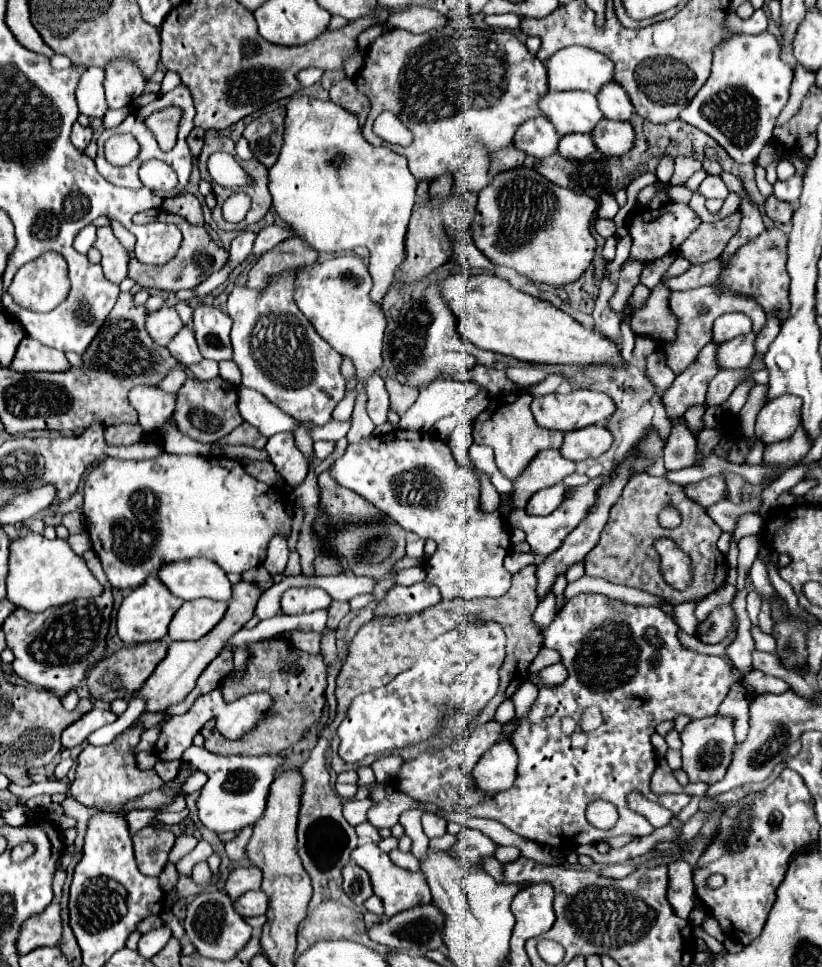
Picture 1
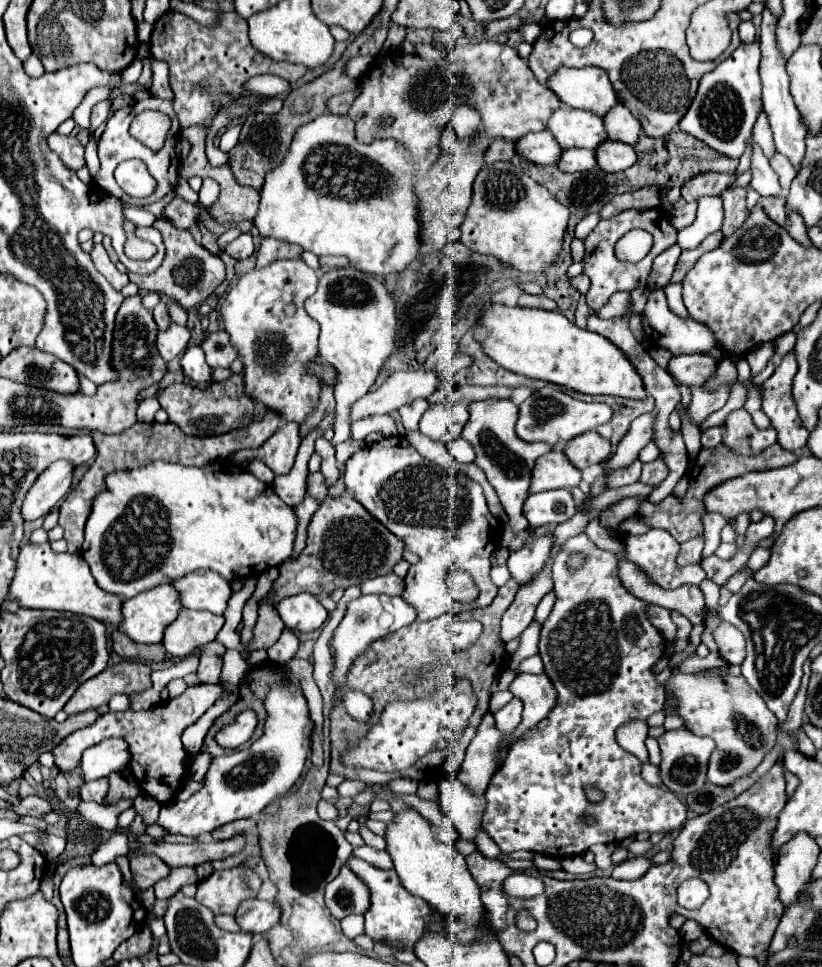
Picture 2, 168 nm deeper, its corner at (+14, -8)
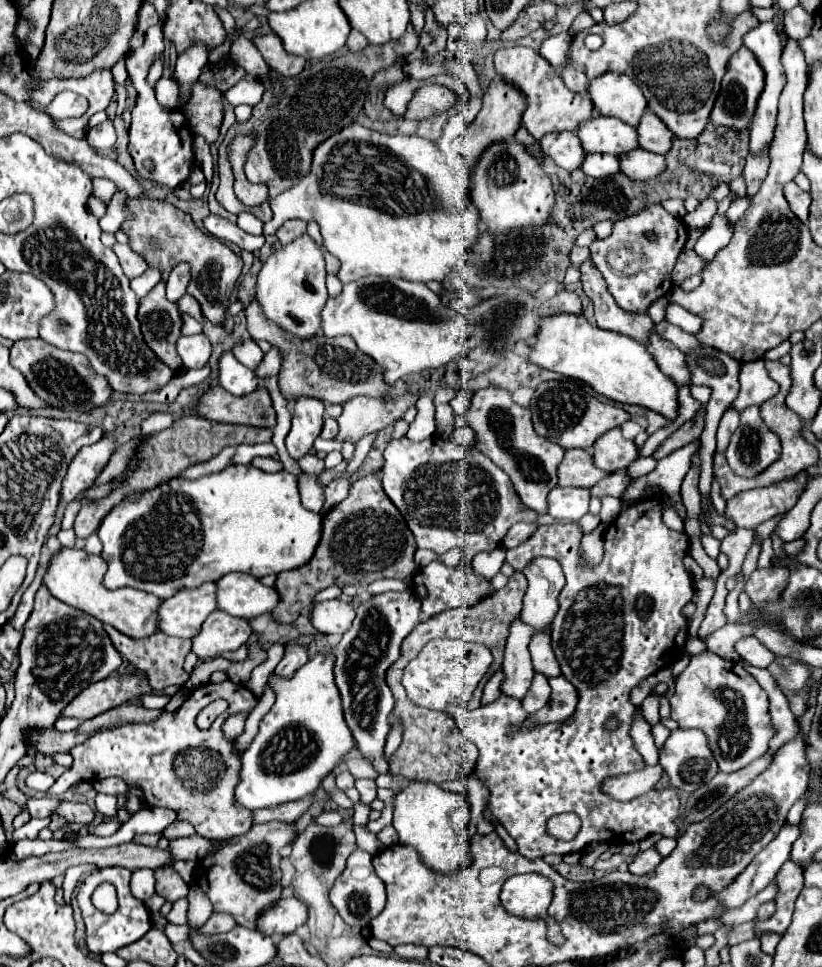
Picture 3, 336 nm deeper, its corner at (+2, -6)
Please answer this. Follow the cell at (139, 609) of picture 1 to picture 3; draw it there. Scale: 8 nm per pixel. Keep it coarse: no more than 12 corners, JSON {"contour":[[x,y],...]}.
{"contour":[[214,582],[160,602],[158,628],[192,638],[216,610]]}

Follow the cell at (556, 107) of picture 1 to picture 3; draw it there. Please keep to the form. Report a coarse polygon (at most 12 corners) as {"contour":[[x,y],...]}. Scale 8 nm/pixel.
{"contour":[[596,114],[576,130],[586,152],[620,156],[638,148],[636,130]]}

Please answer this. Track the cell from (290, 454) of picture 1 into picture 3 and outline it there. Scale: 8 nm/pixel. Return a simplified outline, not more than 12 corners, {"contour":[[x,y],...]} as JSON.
{"contour":[[296,400],[286,448],[294,460],[322,432],[324,404]]}

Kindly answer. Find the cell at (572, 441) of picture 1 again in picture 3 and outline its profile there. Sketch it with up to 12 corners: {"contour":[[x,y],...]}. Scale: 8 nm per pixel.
{"contour":[[608,430],[592,446],[594,466],[614,472],[638,456],[632,440]]}

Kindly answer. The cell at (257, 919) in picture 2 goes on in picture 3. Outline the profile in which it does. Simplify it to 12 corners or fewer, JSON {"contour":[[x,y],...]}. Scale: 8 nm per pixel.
{"contour":[[280,898],[258,918],[266,936],[302,926],[308,908],[298,898]]}

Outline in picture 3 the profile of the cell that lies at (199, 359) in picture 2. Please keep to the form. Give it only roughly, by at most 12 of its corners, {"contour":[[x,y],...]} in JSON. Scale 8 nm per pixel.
{"contour":[[232,352],[218,360],[218,384],[234,396],[256,390],[258,378]]}

